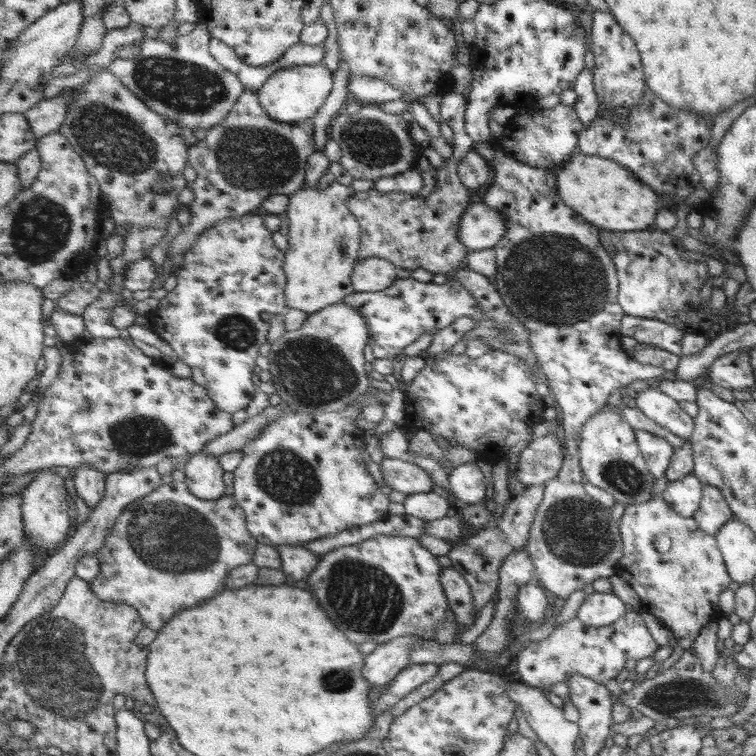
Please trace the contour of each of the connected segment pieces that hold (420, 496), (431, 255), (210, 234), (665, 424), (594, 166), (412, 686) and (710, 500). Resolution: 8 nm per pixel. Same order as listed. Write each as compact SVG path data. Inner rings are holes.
M435 492L410 494L404 504L407 515L416 517L425 523L443 519L449 514L449 506L452 506L447 499Z
M451 91L442 98L440 114L441 120L448 122L454 131L453 154L447 159L445 166L434 171L435 185L434 190L426 197L418 194L406 192L385 192L375 188L367 191L357 192L349 200L349 209L357 215L361 223L361 249L360 258L381 257L393 261L399 268L415 270L415 268L425 268L433 274L443 274L447 277L453 276L454 272L459 270L461 262L467 258L469 252L460 242L459 227L461 227L461 217L465 209L471 206L468 188L461 182L458 176L459 162L465 158L465 155L475 148L476 143L465 130L465 115L467 109L467 98L461 93Z
M262 212L215 223L185 254L183 266L175 273L176 287L167 292L155 311L148 314L150 330L164 339L177 356L192 368L192 379L208 389L216 405L229 414L245 410L258 391L251 378L257 373L261 344L265 344L269 336L271 324L268 318L276 314L285 315L290 310L285 294L286 254L276 246L273 234L267 230Z
M647 386L636 395L634 403L637 410L671 434L679 436L680 440L688 441L693 430L693 420L679 408L678 402L663 394L657 387Z
M576 152L554 176L559 200L591 226L617 232L653 227L653 217L657 212L656 194L621 164Z
M414 662L401 670L399 675L384 689L380 690L380 696L375 700L373 715L383 713L385 709L391 709L393 704L397 704L403 696L416 691L421 685L435 678L439 673L440 662Z
M701 485L701 498L692 518L697 522L697 527L709 535L714 535L727 520L733 518L724 498L717 488Z

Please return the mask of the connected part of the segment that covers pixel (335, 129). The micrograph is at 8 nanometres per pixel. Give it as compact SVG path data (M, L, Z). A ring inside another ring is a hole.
M362 104L359 112L346 115L340 110L331 121L328 135L341 144L341 164L356 179L379 180L413 169L422 152L418 150L411 136L411 126L401 115L387 114L377 104Z

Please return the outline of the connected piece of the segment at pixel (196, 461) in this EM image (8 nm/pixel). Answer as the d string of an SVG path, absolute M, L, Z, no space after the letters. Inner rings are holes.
M204 452L193 455L184 466L185 484L197 498L207 501L217 501L224 498L225 470L218 459L205 455Z

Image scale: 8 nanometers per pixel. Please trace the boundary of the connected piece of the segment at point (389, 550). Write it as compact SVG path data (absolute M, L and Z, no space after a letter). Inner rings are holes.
M378 534L357 545L345 545L321 556L319 565L308 577L309 590L327 608L329 618L341 628L349 640L361 644L387 643L391 638L417 635L439 643L455 643L462 630L456 615L449 606L440 582L441 567L434 556L419 544L417 537Z

